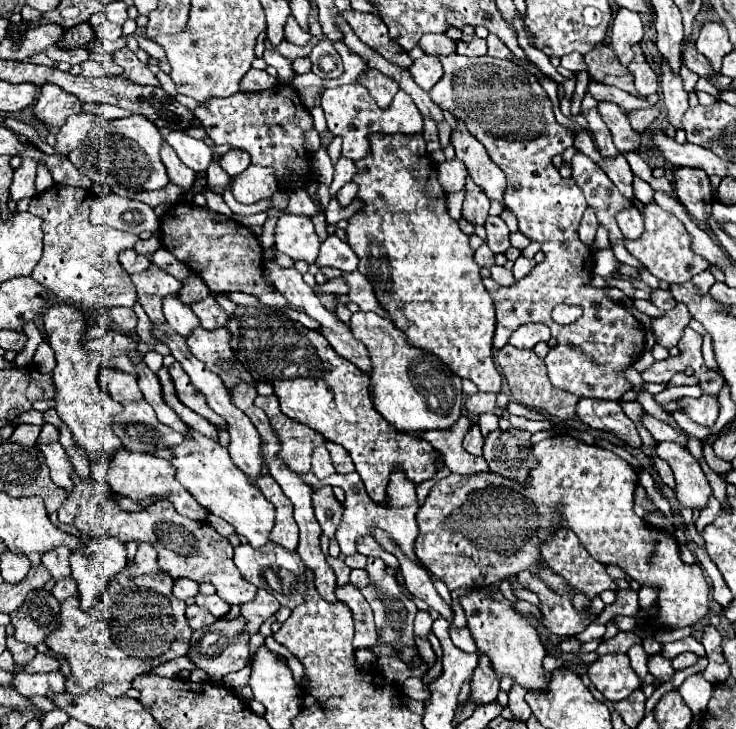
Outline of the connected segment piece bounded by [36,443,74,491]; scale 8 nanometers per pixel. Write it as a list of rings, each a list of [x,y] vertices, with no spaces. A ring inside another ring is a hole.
[[[50,443],[50,445],[38,445],[36,447],[42,451],[42,455],[46,457],[46,465],[50,469],[50,477],[52,481],[66,489],[66,491],[72,491],[72,463],[68,461],[68,455],[66,451],[62,449],[60,443]]]

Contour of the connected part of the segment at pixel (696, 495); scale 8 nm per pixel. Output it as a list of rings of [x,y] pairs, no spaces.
[[[662,441],[656,447],[656,455],[664,459],[674,471],[678,501],[682,501],[686,507],[704,507],[712,495],[712,489],[690,451],[680,447],[680,443]]]

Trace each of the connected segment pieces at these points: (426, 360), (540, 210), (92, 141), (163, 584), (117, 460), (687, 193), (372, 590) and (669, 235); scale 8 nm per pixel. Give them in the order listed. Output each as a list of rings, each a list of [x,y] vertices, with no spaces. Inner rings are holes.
[[[358,311],[350,319],[350,331],[354,339],[366,345],[372,373],[370,373],[370,397],[374,409],[398,431],[416,433],[430,429],[450,429],[460,417],[462,379],[450,371],[436,355],[416,349],[408,343],[406,335],[390,323],[390,319],[376,313]]]
[[[448,55],[448,57],[440,57],[440,61],[444,65],[444,77],[430,89],[432,101],[440,109],[448,109],[454,117],[462,119],[468,131],[486,147],[490,159],[504,171],[508,179],[508,185],[504,191],[504,205],[508,211],[516,215],[520,231],[532,241],[538,241],[546,255],[546,259],[538,263],[530,271],[530,275],[526,275],[524,279],[516,281],[510,287],[502,287],[494,279],[484,279],[484,287],[496,305],[494,349],[502,349],[508,343],[513,331],[518,329],[518,325],[524,325],[526,321],[546,323],[552,329],[552,337],[558,341],[558,345],[551,348],[550,353],[544,359],[550,381],[560,389],[576,393],[578,397],[600,397],[600,399],[620,401],[622,395],[633,388],[633,385],[623,376],[622,371],[630,367],[642,355],[646,331],[642,323],[622,303],[614,303],[604,291],[590,285],[592,251],[588,245],[584,245],[578,239],[578,225],[580,225],[582,213],[586,211],[588,203],[580,187],[576,187],[576,181],[562,179],[558,169],[552,165],[554,155],[564,153],[568,147],[572,147],[574,143],[572,133],[556,123],[548,93],[542,89],[538,77],[530,73],[528,69],[524,69],[522,65],[514,61],[492,59],[488,55],[486,57]],[[558,303],[580,305],[584,313],[580,319],[576,319],[570,325],[556,325],[550,313],[554,305]]]
[[[134,113],[114,121],[96,117],[96,123],[88,133],[88,139],[84,139],[84,143],[80,143],[80,147],[76,147],[76,151],[72,151],[68,159],[94,183],[102,183],[108,187],[118,185],[130,191],[154,191],[170,183],[160,159],[162,141],[164,139],[158,127],[144,115]]]
[[[140,543],[134,559],[120,575],[112,577],[112,583],[104,589],[104,595],[96,599],[96,607],[92,607],[92,611],[80,611],[78,597],[68,597],[60,603],[60,629],[48,635],[44,643],[70,663],[70,677],[66,677],[68,693],[82,695],[92,687],[100,687],[110,697],[122,697],[128,689],[132,689],[132,679],[136,679],[136,675],[152,673],[154,667],[188,655],[194,631],[186,621],[186,603],[172,595],[172,583],[174,579],[158,569],[156,549],[150,543]]]
[[[120,447],[114,451],[112,459],[104,459],[104,463],[94,463],[90,467],[90,471],[92,471],[94,479],[108,481],[116,493],[120,493],[122,497],[128,497],[132,501],[142,501],[146,497],[164,497],[170,503],[174,503],[174,507],[180,515],[186,515],[196,521],[206,521],[206,517],[208,517],[208,511],[204,507],[200,507],[196,503],[196,499],[188,491],[184,491],[184,487],[180,487],[180,483],[174,477],[174,465],[166,459],[158,459],[150,453],[124,451],[124,447]]]
[[[676,167],[674,169],[674,191],[680,203],[688,209],[688,213],[706,223],[710,215],[710,197],[712,187],[710,179],[702,169],[692,167]]]
[[[368,557],[368,563],[364,567],[364,571],[368,571],[368,577],[372,579],[372,583],[368,583],[368,587],[362,589],[362,595],[366,597],[366,601],[370,603],[372,611],[374,611],[374,621],[376,621],[376,629],[380,633],[382,641],[402,641],[406,645],[414,645],[414,633],[412,633],[412,625],[414,625],[414,617],[416,617],[416,605],[414,601],[404,595],[396,583],[394,575],[386,573],[386,563],[376,559],[376,557]]]
[[[650,201],[644,205],[644,219],[646,219],[644,233],[636,241],[624,239],[624,247],[638,261],[642,261],[646,265],[646,269],[659,280],[672,283],[672,285],[684,283],[690,281],[696,273],[702,273],[704,269],[710,267],[710,263],[704,257],[700,257],[692,251],[692,239],[688,239],[688,231],[684,227],[684,223],[680,223],[680,219],[676,219],[670,211],[664,211],[654,201]]]

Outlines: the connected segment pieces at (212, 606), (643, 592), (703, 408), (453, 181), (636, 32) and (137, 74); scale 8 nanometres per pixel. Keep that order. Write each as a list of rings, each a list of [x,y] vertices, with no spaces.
[[[196,595],[196,605],[200,605],[200,607],[206,607],[214,617],[224,617],[228,611],[230,611],[230,605],[224,601],[224,599],[220,599],[218,595],[210,595],[210,597],[206,597],[206,595]]]
[[[644,585],[638,593],[640,593],[640,609],[650,611],[652,603],[654,603],[656,597],[658,597],[658,589],[656,589],[656,587],[648,587],[648,585]]]
[[[702,395],[700,399],[690,399],[690,397],[686,397],[686,399],[682,401],[682,409],[686,411],[686,415],[688,415],[692,421],[696,421],[696,423],[700,423],[700,425],[704,425],[704,427],[712,427],[712,425],[716,423],[716,419],[718,419],[720,403],[718,403],[718,399],[712,397],[712,395]]]
[[[456,157],[438,165],[438,179],[446,193],[462,191],[466,177],[468,177],[468,171],[466,171],[464,163],[460,163],[460,159],[456,159]]]
[[[620,9],[610,27],[610,47],[618,53],[622,65],[632,61],[632,45],[640,43],[644,37],[644,25],[638,13]]]
[[[120,49],[114,51],[114,61],[124,69],[124,77],[130,79],[136,85],[154,85],[158,87],[158,81],[154,77],[154,73],[150,73],[150,69],[138,61],[138,57],[130,51],[130,49]]]

